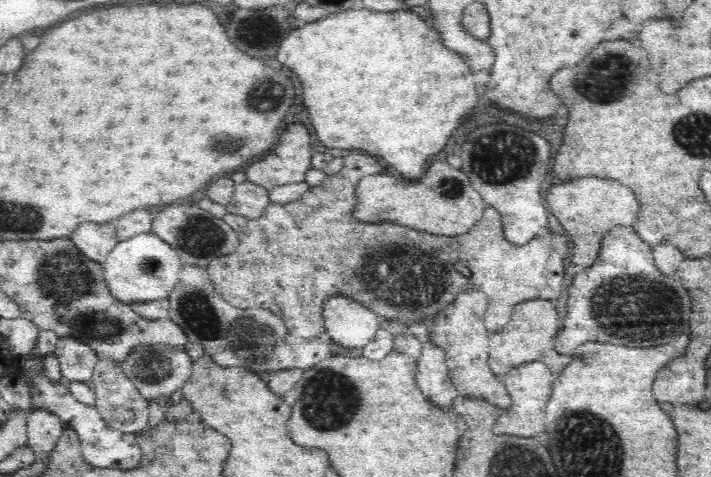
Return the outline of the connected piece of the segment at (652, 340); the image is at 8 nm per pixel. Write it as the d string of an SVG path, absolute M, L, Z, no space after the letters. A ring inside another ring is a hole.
M620 225L608 231L602 239L600 256L592 266L576 269L567 290L568 318L555 336L556 344L552 344L562 354L572 356L576 348L588 340L630 348L646 344L650 348L672 342L664 338L690 334L692 298L688 298L688 290L680 282L658 272L652 248L640 240L632 226ZM590 298L602 304L598 308L590 306Z

